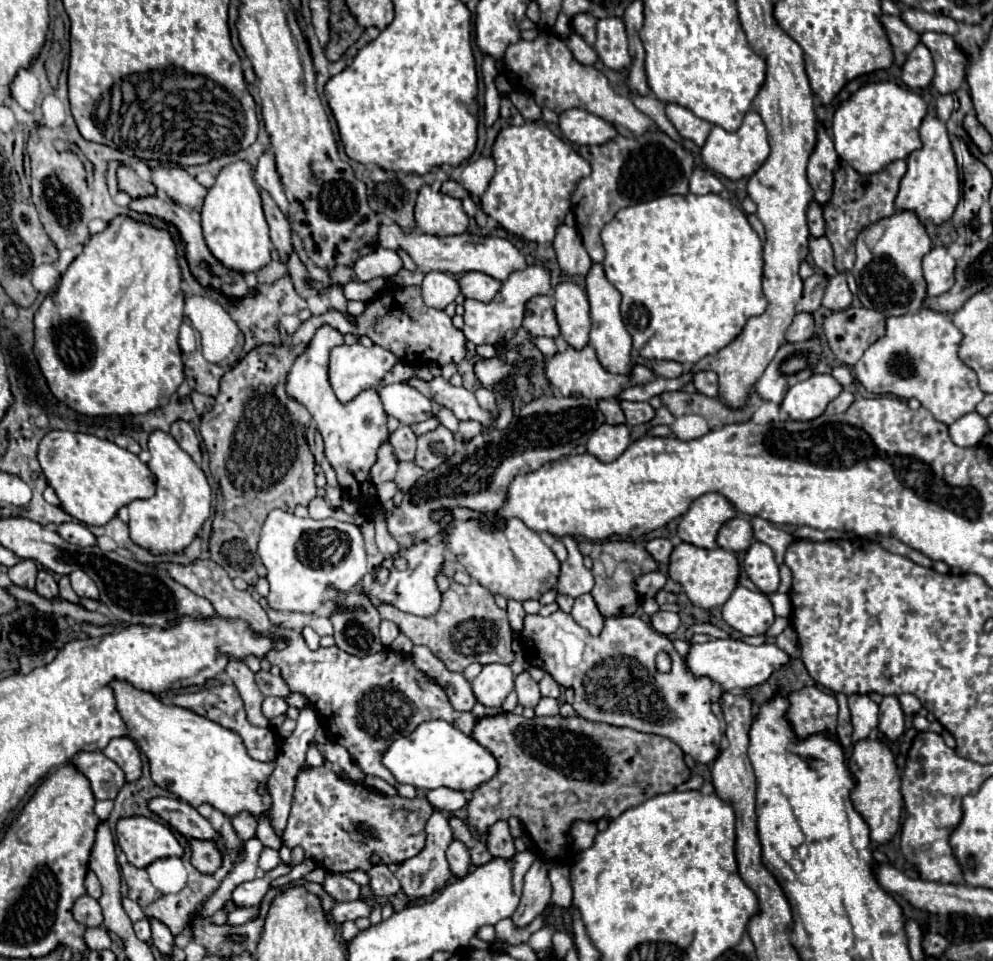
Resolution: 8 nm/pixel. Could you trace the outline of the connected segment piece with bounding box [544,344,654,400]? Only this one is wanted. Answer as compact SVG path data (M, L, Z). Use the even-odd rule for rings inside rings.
M588 344L582 350L576 350L576 348L570 346L566 352L556 352L552 358L548 358L544 362L544 376L550 382L550 386L554 390L558 390L562 396L584 396L584 398L602 400L602 398L616 398L620 394L620 390L624 390L628 386L650 382L654 378L654 372L644 368L644 366L634 366L630 376L606 372L600 366L594 348Z

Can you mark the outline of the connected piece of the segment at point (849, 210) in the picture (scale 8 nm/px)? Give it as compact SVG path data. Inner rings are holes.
M896 160L894 164L886 166L882 172L862 176L850 164L840 162L838 168L834 170L834 194L830 202L822 208L824 210L824 220L826 220L826 238L830 240L836 256L836 268L840 272L850 270L854 266L854 240L856 236L868 228L870 224L892 216L894 210L894 198L898 194L900 180L904 178L908 170L906 160Z

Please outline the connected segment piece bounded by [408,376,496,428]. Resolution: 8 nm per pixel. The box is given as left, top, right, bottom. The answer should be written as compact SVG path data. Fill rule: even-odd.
M442 376L434 378L432 382L422 382L418 378L412 378L412 380L408 380L408 384L414 384L424 396L430 396L438 404L450 408L458 420L476 420L484 428L488 428L496 422L492 412L482 408L470 390L454 388Z

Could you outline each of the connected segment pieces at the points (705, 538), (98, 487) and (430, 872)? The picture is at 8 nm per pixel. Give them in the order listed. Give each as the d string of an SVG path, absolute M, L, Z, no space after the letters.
M704 494L696 498L678 524L678 536L682 542L698 548L714 548L720 526L734 518L738 512L720 494Z
M62 430L48 432L40 442L38 462L48 484L58 494L62 508L88 526L102 526L110 522L122 506L150 498L156 492L156 480L148 464L114 442L100 440L92 434Z
M434 810L434 814L430 816L430 820L426 824L426 834L428 834L426 852L422 852L422 856L414 856L414 860L408 860L406 864L400 864L398 870L394 872L408 898L428 898L434 894L436 888L444 886L448 882L448 878L452 876L448 862L446 862L446 848L452 842L452 828L448 822L448 814Z

